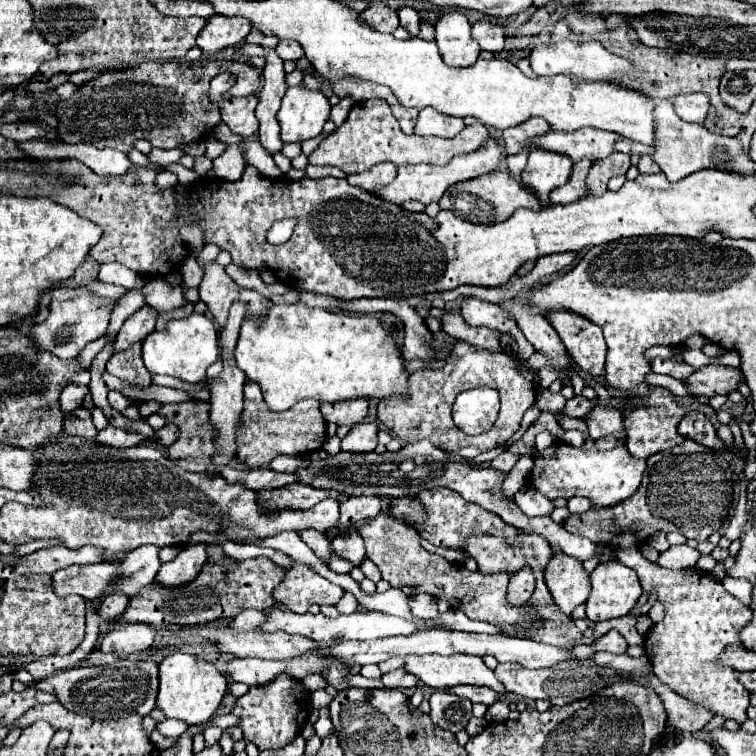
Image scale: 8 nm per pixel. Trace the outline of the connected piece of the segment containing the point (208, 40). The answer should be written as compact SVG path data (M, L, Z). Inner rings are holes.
M210 16L206 20L206 26L198 34L196 44L206 54L216 54L222 48L236 46L250 34L252 26L246 18L226 18L226 16Z

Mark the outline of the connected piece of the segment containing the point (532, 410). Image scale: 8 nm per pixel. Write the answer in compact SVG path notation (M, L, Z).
M535 403L525 412L522 422L521 422L520 429L518 430L518 432L516 432L514 434L514 436L512 438L509 438L507 440L507 442L505 443L505 446L508 447L508 446L512 445L514 442L521 439L523 437L523 435L525 434L525 432L527 431L530 423L535 421L535 419L537 419L539 414L540 414L540 409L538 408L537 404Z

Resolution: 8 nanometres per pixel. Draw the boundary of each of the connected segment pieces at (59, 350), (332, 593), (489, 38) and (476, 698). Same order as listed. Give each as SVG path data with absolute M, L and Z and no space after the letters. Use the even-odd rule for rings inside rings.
M82 292L78 298L68 300L68 302L52 300L48 318L44 322L36 324L28 332L28 336L30 336L30 340L34 340L34 344L38 344L38 348L46 348L50 354L58 356L60 360L76 358L88 342L94 342L104 336L108 322L110 322L112 306L114 306L114 302L110 298L102 298L92 292Z
M292 562L290 568L284 568L284 578L274 588L276 602L296 614L306 614L310 604L336 604L342 594L340 586L328 582L302 562Z
M480 20L472 26L472 36L480 44L482 50L488 50L492 54L500 52L504 48L504 28L500 24L492 24L486 20Z
M454 686L448 692L454 692L462 698L468 698L470 702L480 702L480 704L486 704L486 706L490 706L498 700L498 694L490 688L484 688L484 686Z

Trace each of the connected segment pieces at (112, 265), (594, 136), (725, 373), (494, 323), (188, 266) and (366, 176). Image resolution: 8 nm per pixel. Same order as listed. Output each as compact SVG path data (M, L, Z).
M106 262L100 264L98 270L98 280L106 282L106 284L120 284L128 290L132 288L142 288L146 284L146 278L136 276L136 272L130 272L128 268L124 268L120 262Z
M580 128L576 132L556 132L550 130L542 138L534 142L536 148L546 148L552 152L560 152L570 156L574 162L588 158L590 162L608 158L614 152L614 142L618 142L620 136L606 130L596 128Z
M704 366L696 370L686 384L692 388L694 396L718 396L724 394L728 396L732 390L738 390L738 384L744 380L740 368L730 368L730 366Z
M464 298L462 318L466 320L466 324L486 326L498 332L510 332L518 344L517 355L520 360L527 360L535 352L532 344L518 328L518 324L514 324L514 320L510 320L510 316L506 316L506 312L502 312L502 308L498 308L496 304L488 304L476 298Z
M188 256L182 264L182 276L184 276L184 286L182 288L196 288L202 282L202 268L196 264L192 256Z
M382 162L362 174L352 174L348 176L348 184L352 186L358 186L358 188L364 188L368 192L372 192L374 188L382 188L386 184L390 184L390 180L394 180L398 172L398 166L396 164L390 164L390 162Z

